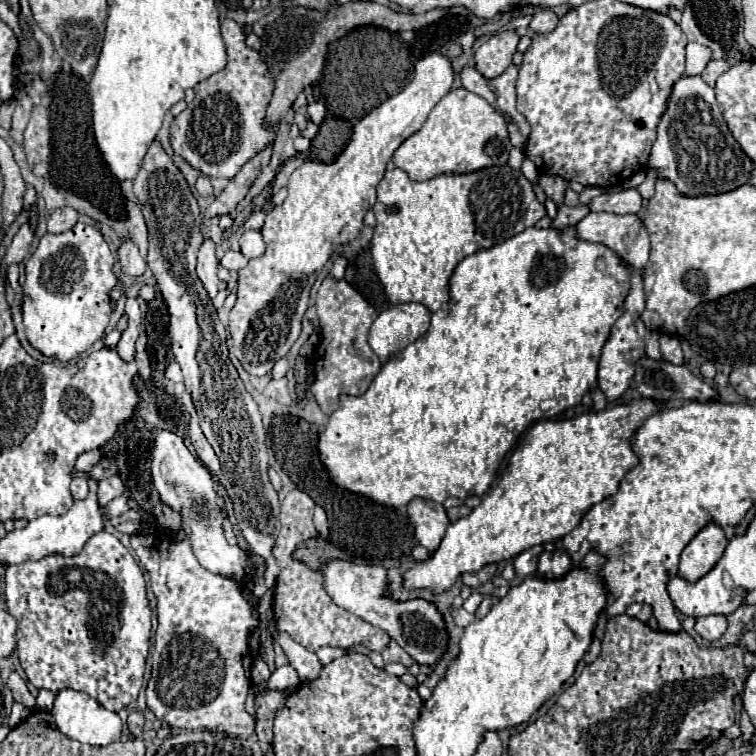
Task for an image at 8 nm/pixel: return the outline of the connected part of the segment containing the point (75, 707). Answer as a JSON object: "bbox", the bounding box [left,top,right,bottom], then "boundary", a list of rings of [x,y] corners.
{"bbox":[51,689,121,747],"boundary":[[[63,689],[57,693],[55,705],[51,709],[53,719],[57,723],[57,729],[67,735],[69,739],[75,739],[79,743],[89,743],[89,745],[101,745],[107,747],[121,737],[121,719],[117,713],[107,711],[103,705],[99,705],[93,697],[73,691],[73,689]]]}

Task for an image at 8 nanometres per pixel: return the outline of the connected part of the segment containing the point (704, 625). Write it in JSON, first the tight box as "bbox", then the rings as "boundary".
{"bbox":[695,615,727,641],"boundary":[[[707,615],[707,617],[697,617],[695,631],[707,639],[707,641],[717,641],[727,629],[727,617],[725,615]]]}

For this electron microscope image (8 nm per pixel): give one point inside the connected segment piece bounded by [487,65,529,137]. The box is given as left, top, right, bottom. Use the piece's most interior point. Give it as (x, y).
(503, 86)

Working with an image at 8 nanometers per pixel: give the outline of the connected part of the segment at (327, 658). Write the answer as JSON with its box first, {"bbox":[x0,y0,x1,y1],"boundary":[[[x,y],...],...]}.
{"bbox":[316,647,347,663],"boundary":[[[321,647],[319,651],[316,651],[316,655],[319,657],[321,663],[331,663],[333,659],[337,659],[337,657],[345,655],[345,653],[347,653],[347,651],[343,651],[343,649],[335,649],[335,647]]]}

